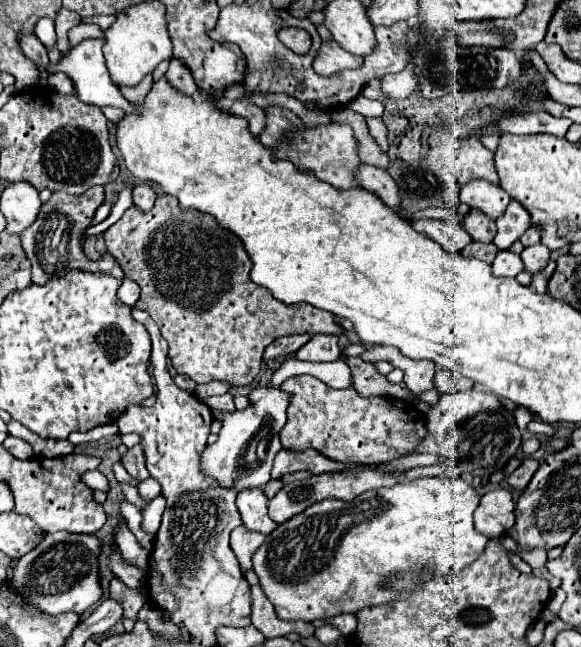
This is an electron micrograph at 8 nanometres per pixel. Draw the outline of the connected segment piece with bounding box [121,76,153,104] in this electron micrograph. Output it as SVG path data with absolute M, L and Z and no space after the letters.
M147 76L141 84L137 84L137 86L133 86L133 88L121 86L121 94L123 94L131 104L141 104L141 102L145 100L145 94L149 94L151 84L153 84L153 80L151 80L151 76Z

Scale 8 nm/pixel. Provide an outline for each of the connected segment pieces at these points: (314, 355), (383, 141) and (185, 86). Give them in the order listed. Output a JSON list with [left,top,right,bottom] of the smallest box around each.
[[295,334,341,362],[367,118,389,152],[165,58,197,96]]

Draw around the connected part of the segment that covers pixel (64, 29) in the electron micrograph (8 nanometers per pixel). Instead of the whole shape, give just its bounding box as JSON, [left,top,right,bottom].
[55,8,81,54]

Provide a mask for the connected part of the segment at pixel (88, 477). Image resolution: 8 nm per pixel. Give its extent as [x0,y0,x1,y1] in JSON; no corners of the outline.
[83,470,109,492]

